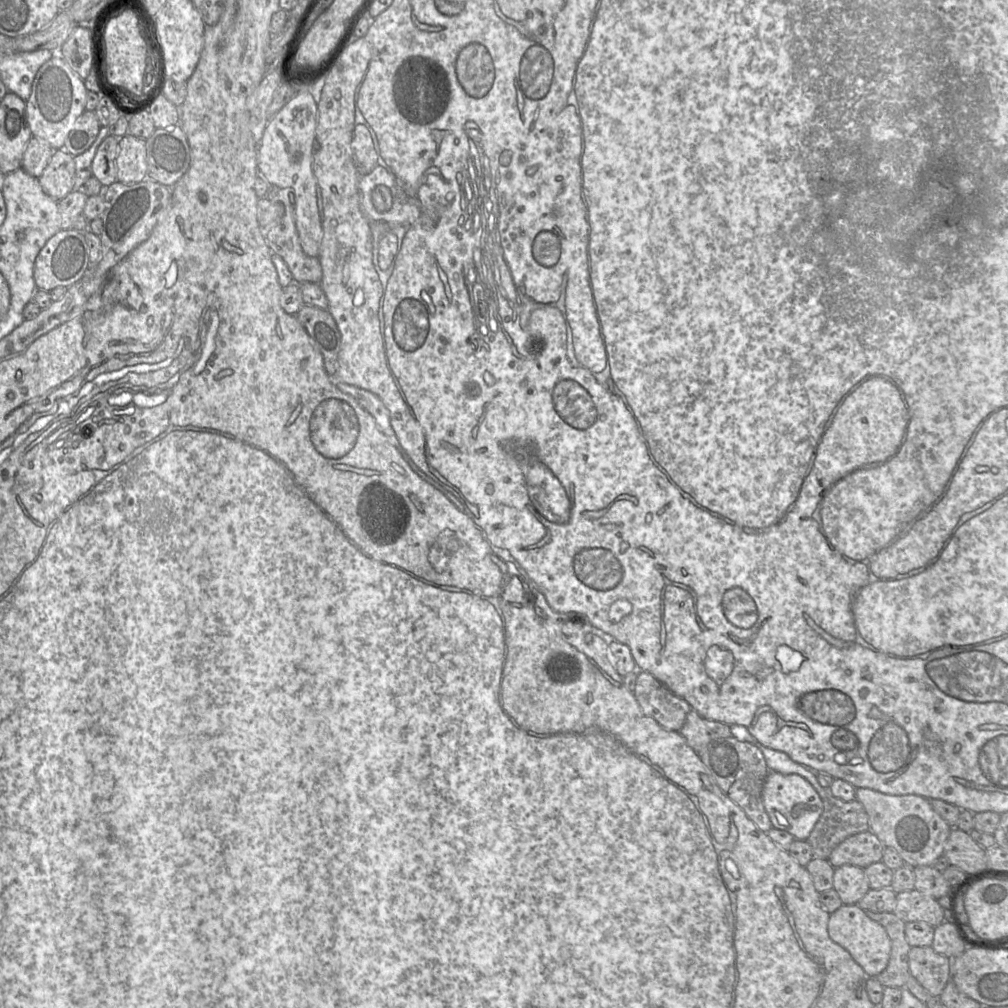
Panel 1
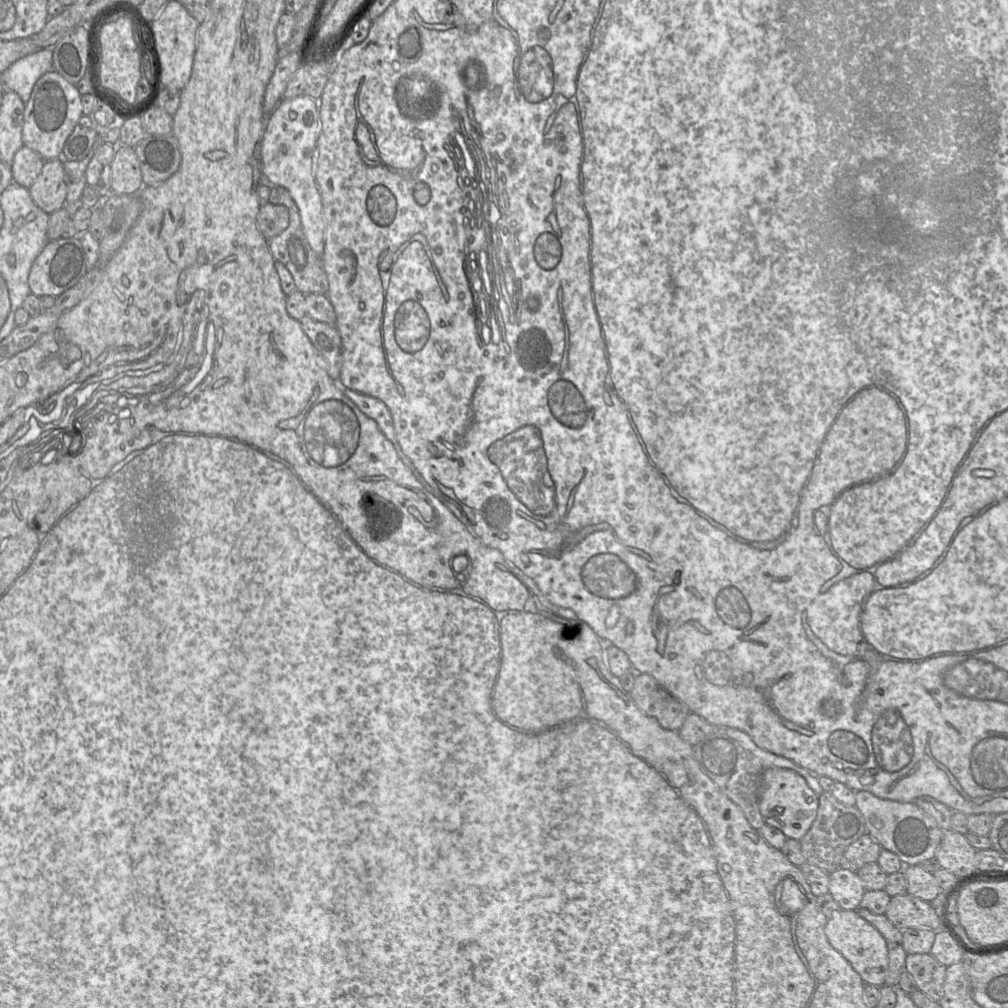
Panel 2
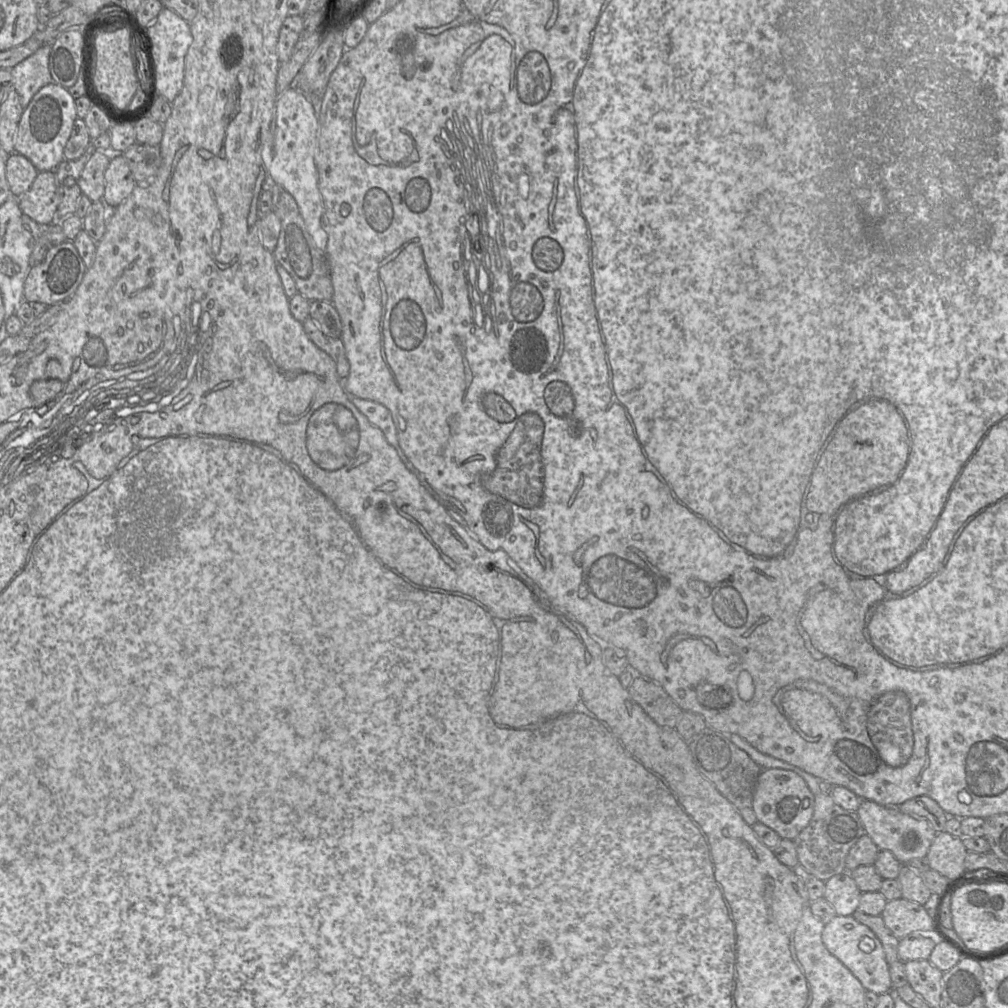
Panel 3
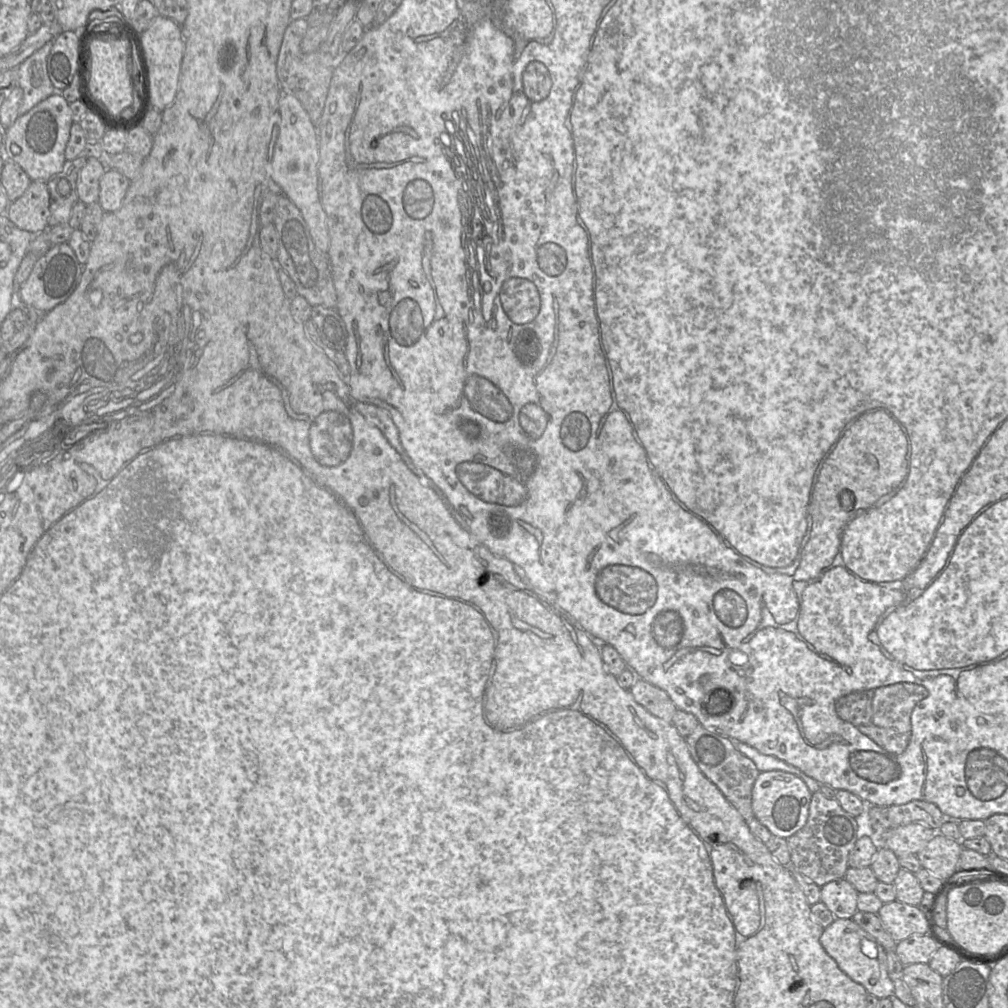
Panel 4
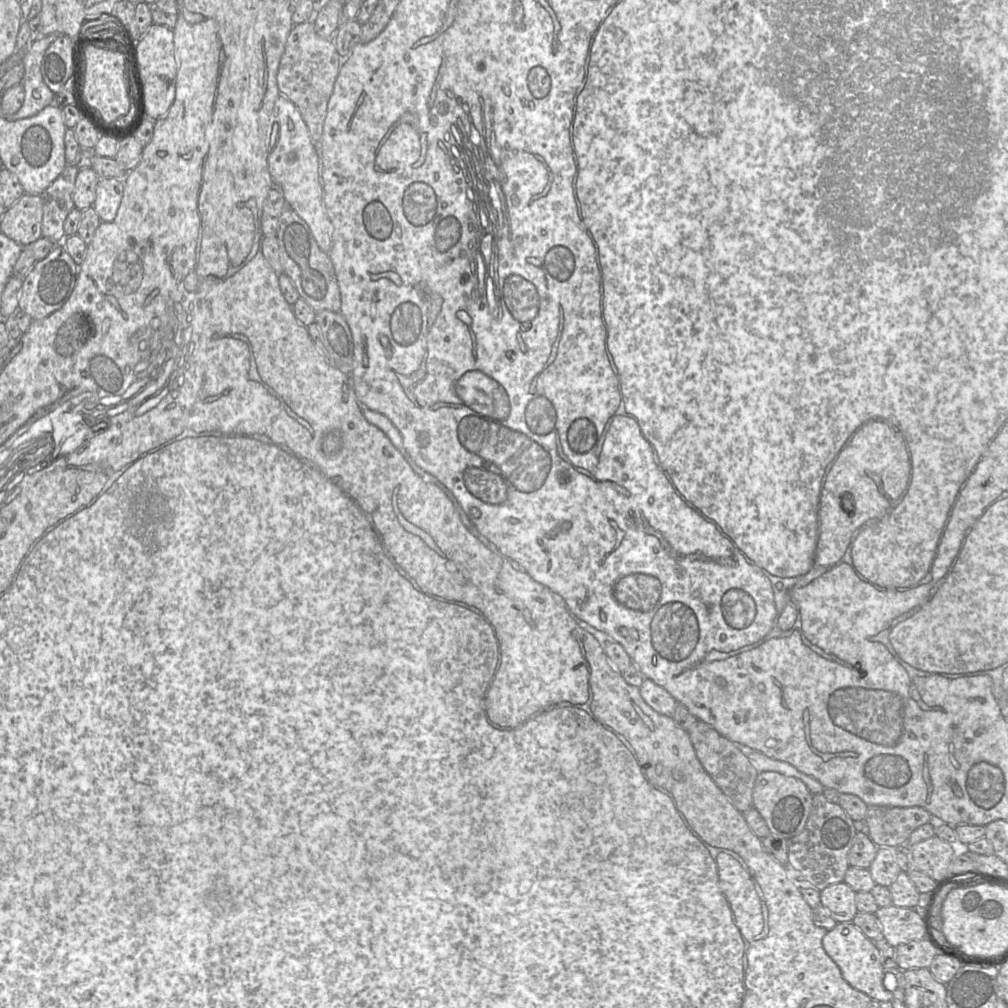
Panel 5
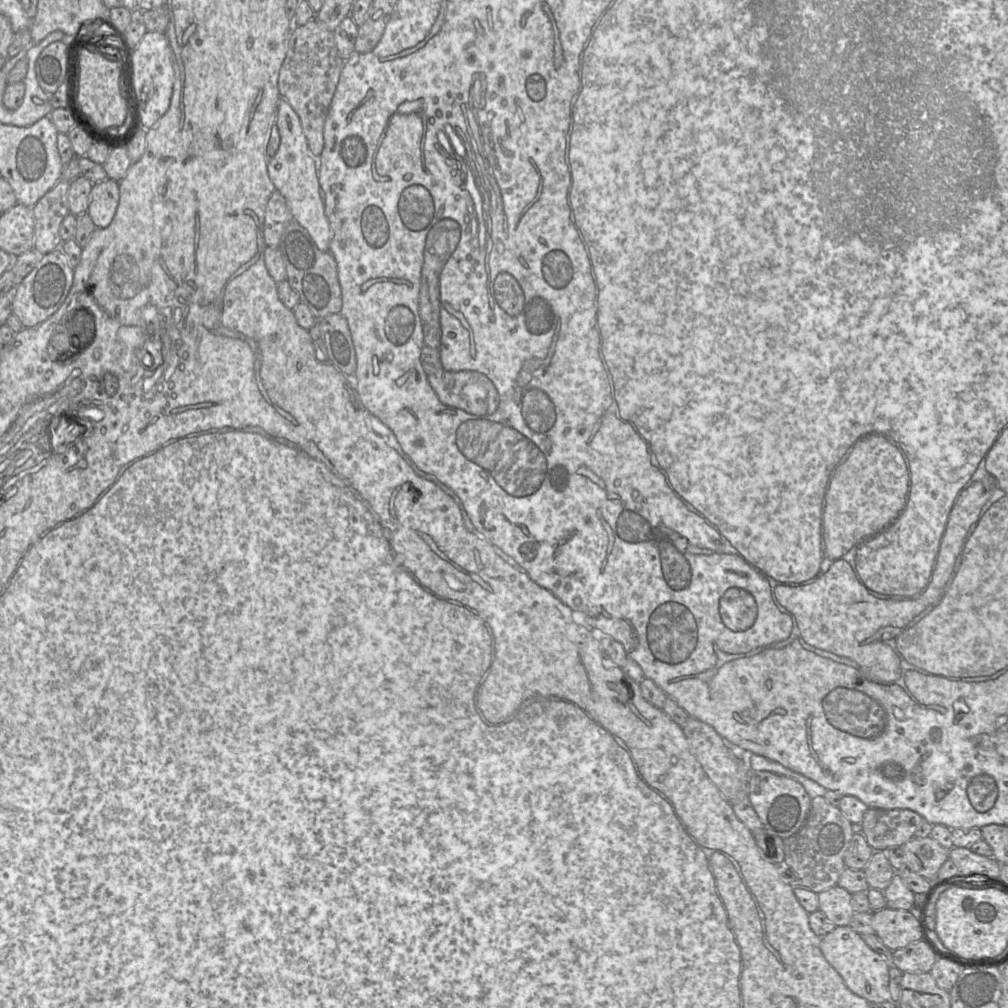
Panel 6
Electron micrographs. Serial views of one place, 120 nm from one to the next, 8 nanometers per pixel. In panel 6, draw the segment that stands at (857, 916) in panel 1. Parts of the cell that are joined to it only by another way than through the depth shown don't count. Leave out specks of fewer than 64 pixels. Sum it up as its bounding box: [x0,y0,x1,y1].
[821,926,891,1004]

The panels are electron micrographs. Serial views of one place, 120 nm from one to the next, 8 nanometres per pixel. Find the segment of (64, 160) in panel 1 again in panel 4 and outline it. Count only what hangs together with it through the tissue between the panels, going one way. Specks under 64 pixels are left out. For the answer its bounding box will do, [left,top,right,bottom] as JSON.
[6,181,50,234]

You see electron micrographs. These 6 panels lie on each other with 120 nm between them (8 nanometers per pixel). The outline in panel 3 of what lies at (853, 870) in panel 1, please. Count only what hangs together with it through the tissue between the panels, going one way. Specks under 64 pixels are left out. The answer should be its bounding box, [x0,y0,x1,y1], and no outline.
[824,871,861,916]

